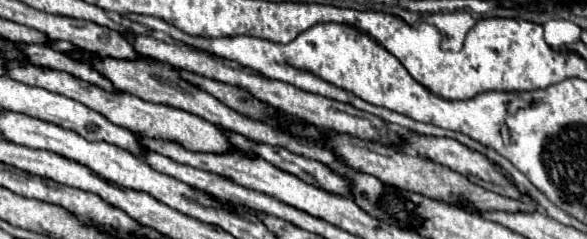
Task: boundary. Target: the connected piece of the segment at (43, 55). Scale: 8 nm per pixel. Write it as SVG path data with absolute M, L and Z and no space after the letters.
M17 42L17 46L27 54L27 60L37 64L37 66L47 66L47 68L55 68L55 70L63 70L63 72L69 72L81 80L87 80L91 84L97 84L109 92L113 92L115 88L111 86L109 80L105 80L101 74L97 74L91 66L87 64L81 64L77 60L71 60L69 56L65 56L63 52L57 52L53 48L45 48L45 46L39 46L39 44L21 44Z

